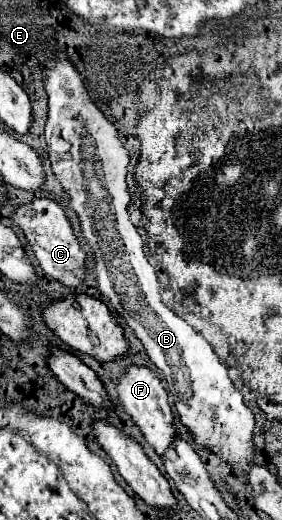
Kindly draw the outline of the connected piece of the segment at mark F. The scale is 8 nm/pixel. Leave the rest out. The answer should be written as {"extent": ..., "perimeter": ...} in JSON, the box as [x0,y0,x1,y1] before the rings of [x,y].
{"extent":[117,365,177,459],"perimeter":[[[129,365],[123,373],[123,377],[117,383],[117,391],[119,391],[119,401],[125,407],[125,411],[133,417],[133,421],[137,423],[137,427],[143,431],[147,443],[155,449],[155,453],[161,459],[177,459],[175,449],[171,447],[171,439],[175,437],[177,429],[173,425],[173,413],[171,407],[167,403],[167,391],[161,385],[161,379],[155,371],[147,369],[147,367],[137,367],[137,365]]]}

